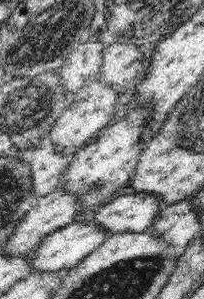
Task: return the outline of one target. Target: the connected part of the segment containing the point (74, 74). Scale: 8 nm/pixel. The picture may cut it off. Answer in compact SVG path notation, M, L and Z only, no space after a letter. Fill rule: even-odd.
M98 38L78 45L73 52L63 61L63 66L58 69L61 84L72 95L79 89L88 77L99 75L103 65L103 51L105 43Z

